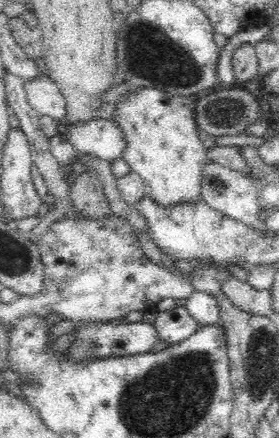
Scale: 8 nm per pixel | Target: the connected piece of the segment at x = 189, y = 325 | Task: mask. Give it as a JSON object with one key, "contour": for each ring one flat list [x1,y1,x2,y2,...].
{"contour":[[177,305,169,310,158,312,153,326,160,340,172,345,184,341,202,327,184,306]]}

